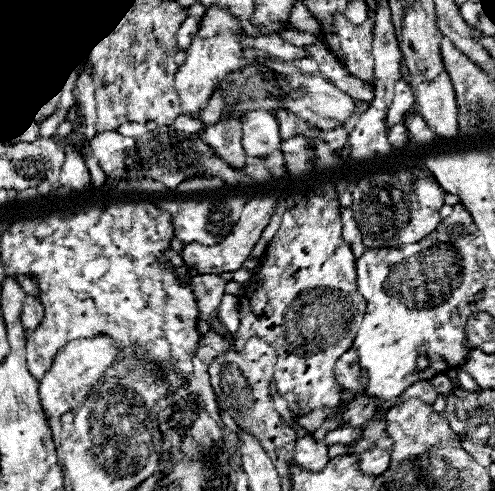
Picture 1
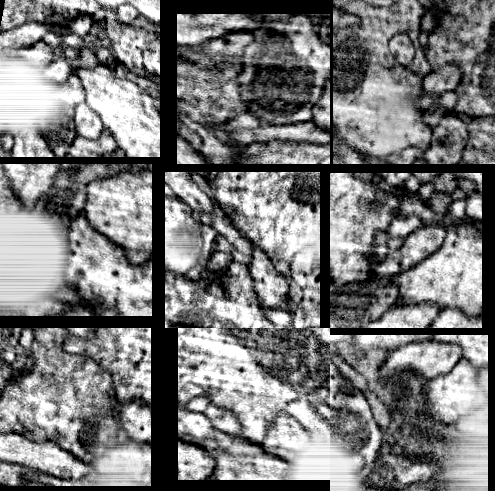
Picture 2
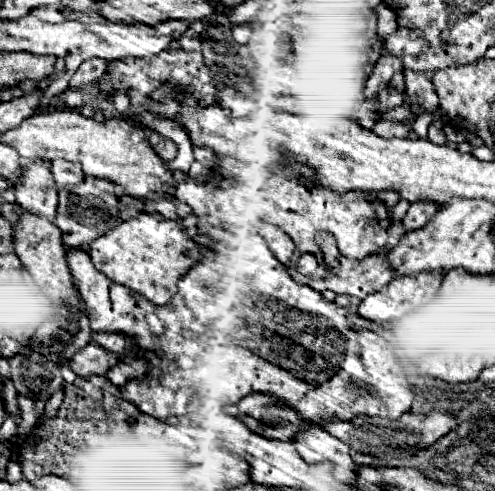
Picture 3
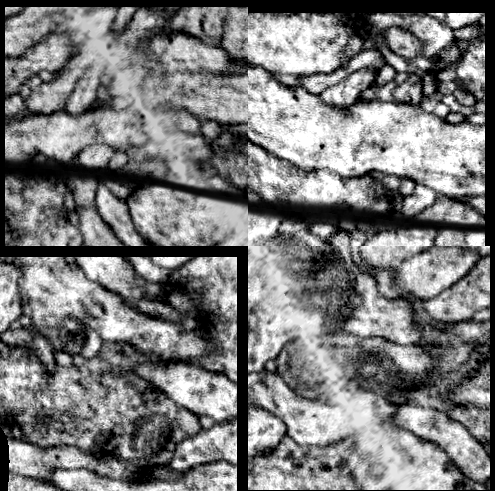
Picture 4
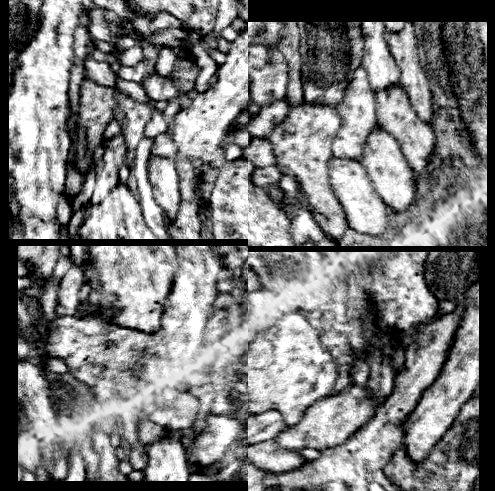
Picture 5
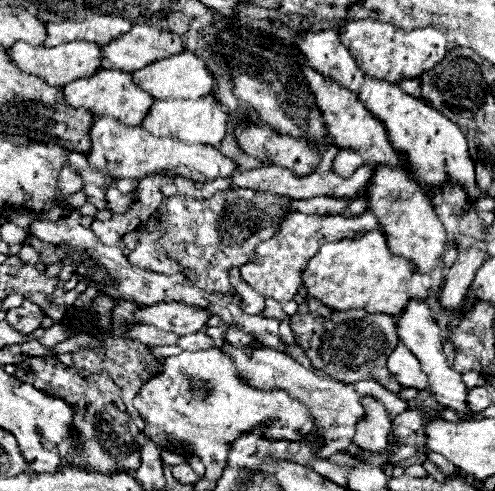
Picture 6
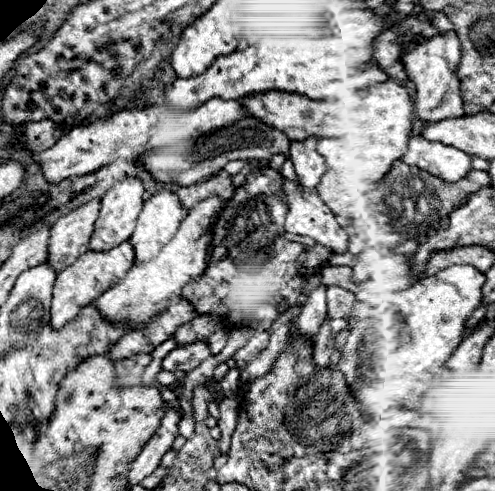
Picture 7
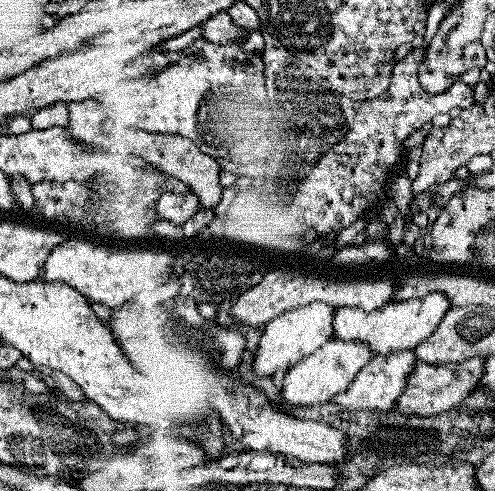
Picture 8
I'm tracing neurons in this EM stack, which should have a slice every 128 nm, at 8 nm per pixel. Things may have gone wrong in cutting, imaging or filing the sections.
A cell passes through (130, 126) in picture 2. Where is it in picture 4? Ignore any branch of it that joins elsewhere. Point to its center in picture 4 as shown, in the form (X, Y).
(63, 137)

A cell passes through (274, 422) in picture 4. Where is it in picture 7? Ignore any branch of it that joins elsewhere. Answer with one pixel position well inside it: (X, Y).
(221, 27)

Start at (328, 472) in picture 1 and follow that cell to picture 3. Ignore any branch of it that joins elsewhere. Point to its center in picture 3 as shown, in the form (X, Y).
(462, 235)

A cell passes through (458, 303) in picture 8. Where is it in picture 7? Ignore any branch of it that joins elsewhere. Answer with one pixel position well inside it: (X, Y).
(30, 386)

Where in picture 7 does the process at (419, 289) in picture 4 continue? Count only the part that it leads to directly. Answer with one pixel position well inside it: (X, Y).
(119, 207)

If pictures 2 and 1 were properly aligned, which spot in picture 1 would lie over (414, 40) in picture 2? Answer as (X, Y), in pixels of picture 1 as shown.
(483, 312)

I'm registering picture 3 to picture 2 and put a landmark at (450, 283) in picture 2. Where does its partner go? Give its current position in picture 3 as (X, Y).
(466, 230)

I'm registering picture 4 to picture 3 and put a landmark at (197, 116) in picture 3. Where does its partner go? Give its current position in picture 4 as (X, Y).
(206, 78)

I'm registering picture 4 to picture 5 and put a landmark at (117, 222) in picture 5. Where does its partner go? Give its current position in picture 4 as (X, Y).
(286, 55)

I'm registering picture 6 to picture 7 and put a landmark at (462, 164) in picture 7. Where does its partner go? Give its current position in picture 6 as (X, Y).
(409, 373)

